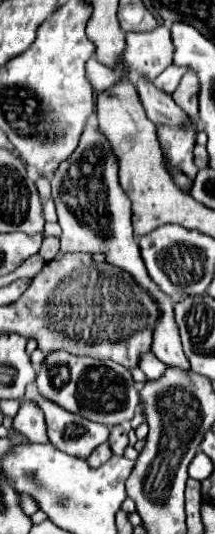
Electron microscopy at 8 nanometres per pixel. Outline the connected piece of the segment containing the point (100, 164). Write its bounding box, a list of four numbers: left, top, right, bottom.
[51,124,191,372]

